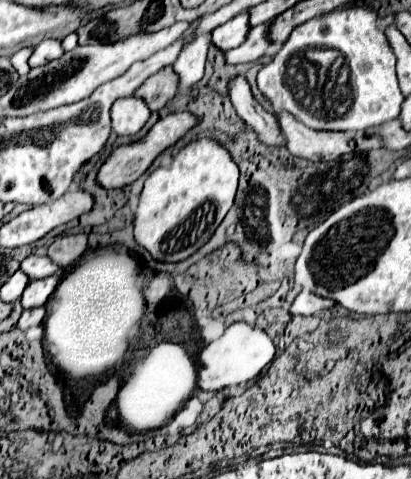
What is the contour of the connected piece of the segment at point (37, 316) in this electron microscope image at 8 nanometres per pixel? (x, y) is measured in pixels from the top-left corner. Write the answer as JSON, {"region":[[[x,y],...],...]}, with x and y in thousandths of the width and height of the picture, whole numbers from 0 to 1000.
{"region":[[[100,639],[100,643],[80,643],[80,647],[56,647],[41,681],[46,681],[51,689],[66,689],[66,685],[75,685],[75,681],[105,676],[105,664],[109,664],[109,643],[105,643],[105,639]]]}

